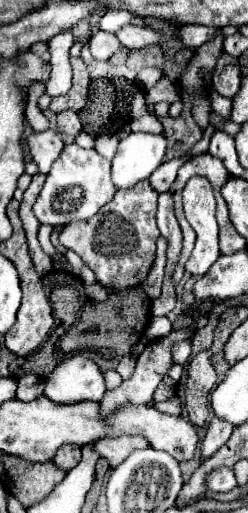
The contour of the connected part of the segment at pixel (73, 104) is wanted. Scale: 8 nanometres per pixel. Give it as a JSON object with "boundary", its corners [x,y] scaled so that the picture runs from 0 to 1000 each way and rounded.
{"boundary":[[[282,113],[290,117],[290,136],[298,136],[298,156],[290,156],[290,175],[266,187],[242,191],[210,191],[202,199],[202,218],[250,218],[250,214],[323,214],[347,203],[355,191],[355,168],[363,168],[363,152],[355,152],[355,136],[347,125],[331,121],[331,113]]]}

